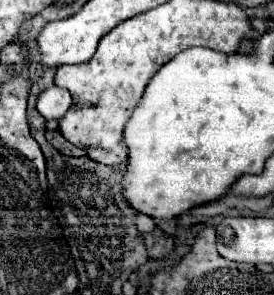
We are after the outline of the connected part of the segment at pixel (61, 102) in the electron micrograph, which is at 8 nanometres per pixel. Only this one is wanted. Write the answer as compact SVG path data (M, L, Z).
M58 86L46 88L40 98L38 98L38 112L46 118L46 120L60 120L68 108L72 104L70 92Z

